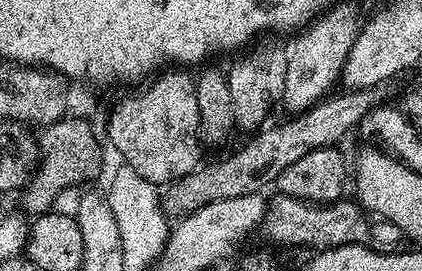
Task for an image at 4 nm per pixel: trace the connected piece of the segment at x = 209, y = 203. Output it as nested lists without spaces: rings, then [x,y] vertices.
[[[379,87],[341,91],[337,97],[332,96],[300,115],[292,116],[292,121],[283,121],[272,129],[260,128],[252,136],[256,137],[245,142],[232,157],[217,161],[213,165],[204,164],[195,172],[166,186],[161,193],[163,212],[168,218],[182,219],[198,209],[218,206],[221,199],[233,199],[250,193],[262,194],[263,189],[269,188],[270,185],[272,188],[278,182],[285,167],[293,167],[293,163],[297,163],[297,159],[302,159],[304,155],[309,155],[309,151],[338,146],[338,141],[350,129],[351,132],[358,130],[365,115],[369,115],[371,109],[384,104],[383,91]]]

